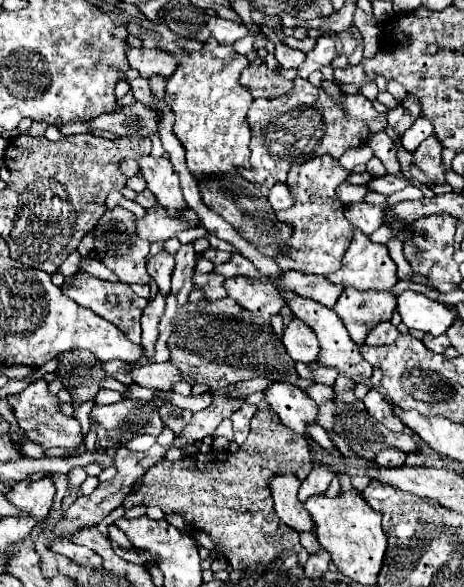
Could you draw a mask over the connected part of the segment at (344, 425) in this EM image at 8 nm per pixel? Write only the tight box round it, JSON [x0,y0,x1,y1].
[333,373,419,455]

